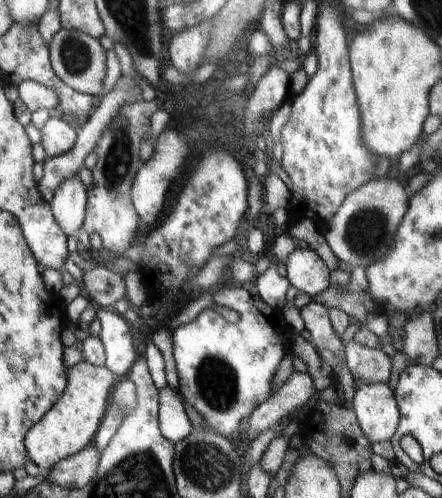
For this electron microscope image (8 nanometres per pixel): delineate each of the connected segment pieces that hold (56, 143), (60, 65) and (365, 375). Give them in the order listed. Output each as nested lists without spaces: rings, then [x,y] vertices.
[[[50,117],[41,128],[41,145],[49,157],[67,153],[74,145],[78,129],[56,117]]]
[[[60,29],[49,44],[49,56],[54,74],[79,93],[98,97],[103,92],[107,73],[106,49],[97,38],[80,31]]]
[[[352,340],[345,348],[345,362],[353,378],[362,384],[388,385],[392,359],[382,351],[382,348],[368,348]]]

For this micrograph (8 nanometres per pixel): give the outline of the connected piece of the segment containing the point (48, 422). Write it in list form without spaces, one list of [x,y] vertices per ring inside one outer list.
[[[84,360],[69,368],[62,396],[48,409],[42,420],[33,424],[25,434],[25,449],[30,460],[44,470],[50,470],[59,460],[92,444],[108,409],[109,392],[119,379],[108,367],[95,367]]]

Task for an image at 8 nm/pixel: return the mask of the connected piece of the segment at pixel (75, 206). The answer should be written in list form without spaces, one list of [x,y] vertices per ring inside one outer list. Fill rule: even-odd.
[[[78,176],[68,177],[58,188],[55,188],[52,202],[49,202],[55,221],[60,225],[68,237],[76,237],[80,228],[83,227],[85,214],[87,211],[87,192],[85,185],[80,181]]]

